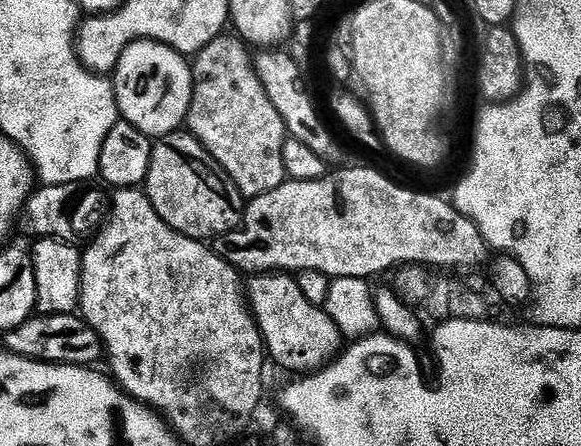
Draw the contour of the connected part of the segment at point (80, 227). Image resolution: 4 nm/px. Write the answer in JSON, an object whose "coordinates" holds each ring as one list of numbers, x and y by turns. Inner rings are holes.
{"coordinates":[[91,183,81,185,44,185,28,197,26,205,17,222,18,228,24,229,31,239,52,237,70,245,86,246,99,236,109,216,109,197,101,190,94,189]]}

